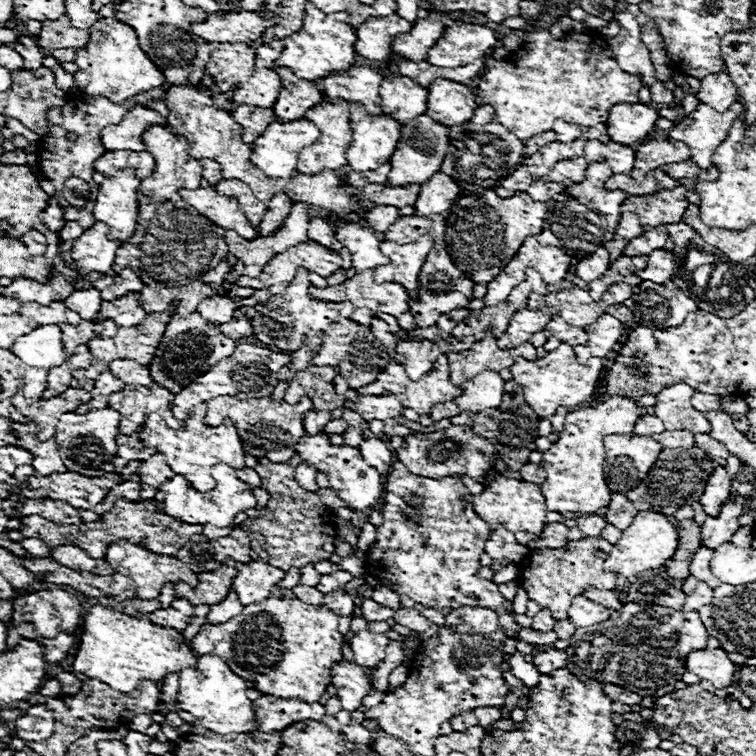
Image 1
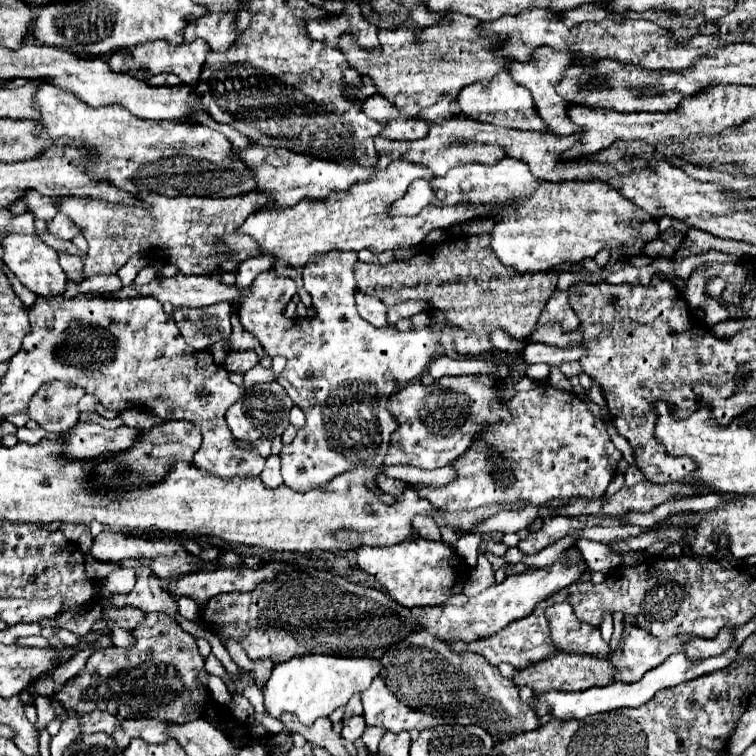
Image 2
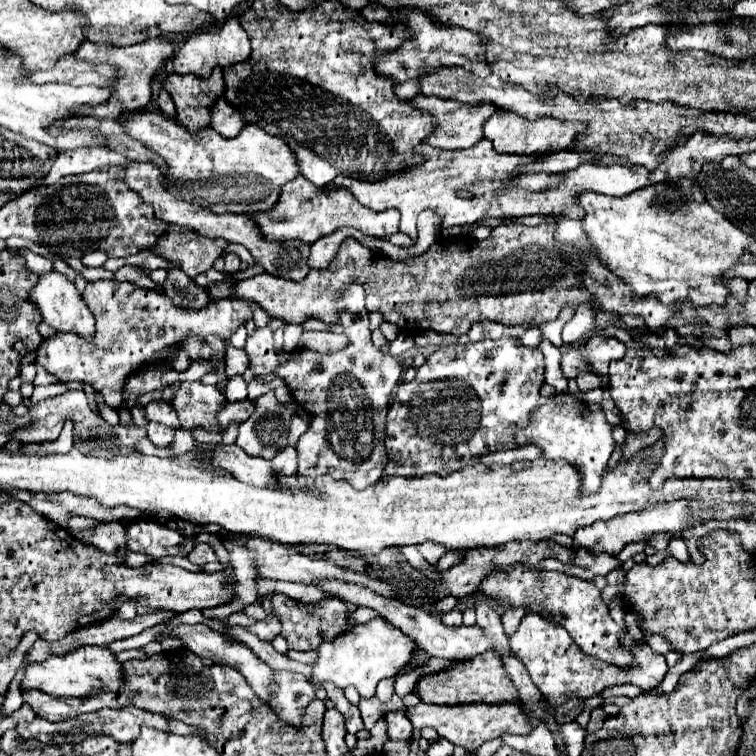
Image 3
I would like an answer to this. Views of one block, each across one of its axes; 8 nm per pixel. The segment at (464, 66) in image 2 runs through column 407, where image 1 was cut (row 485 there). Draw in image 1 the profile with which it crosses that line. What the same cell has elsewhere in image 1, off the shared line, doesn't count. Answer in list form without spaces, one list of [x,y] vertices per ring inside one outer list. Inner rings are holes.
[[[22,466],[16,470],[14,478],[30,490],[52,490],[60,500],[74,504],[74,508],[94,508],[110,492],[110,488],[120,480],[118,474],[106,476],[82,476],[78,472],[62,472],[50,476],[36,476],[32,466]]]

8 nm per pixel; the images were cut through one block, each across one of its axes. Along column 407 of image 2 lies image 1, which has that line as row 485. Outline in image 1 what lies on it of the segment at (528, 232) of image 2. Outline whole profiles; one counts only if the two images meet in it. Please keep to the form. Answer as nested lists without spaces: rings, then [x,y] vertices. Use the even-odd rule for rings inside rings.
[[[205,402],[198,403],[192,409],[190,416],[184,422],[184,428],[180,430],[172,430],[164,424],[164,420],[152,412],[148,414],[144,426],[140,428],[140,440],[146,446],[154,446],[158,452],[166,454],[170,468],[176,474],[184,474],[192,486],[200,492],[208,492],[216,486],[214,478],[210,476],[210,468],[214,464],[228,464],[232,468],[244,468],[244,450],[242,450],[242,440],[236,432],[236,426],[226,418],[220,426],[206,426],[204,418],[206,415],[207,406]]]

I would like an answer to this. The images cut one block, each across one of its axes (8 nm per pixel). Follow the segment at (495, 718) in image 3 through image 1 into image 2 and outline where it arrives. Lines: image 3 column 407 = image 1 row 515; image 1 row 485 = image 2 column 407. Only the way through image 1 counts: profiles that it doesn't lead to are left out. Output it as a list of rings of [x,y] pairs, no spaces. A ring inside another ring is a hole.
[[[378,676],[372,680],[368,690],[360,692],[360,698],[364,706],[364,720],[368,726],[382,726],[390,732],[402,732],[412,728],[424,730],[434,724],[442,724],[440,718],[432,718],[428,714],[422,714],[420,710],[402,706]]]

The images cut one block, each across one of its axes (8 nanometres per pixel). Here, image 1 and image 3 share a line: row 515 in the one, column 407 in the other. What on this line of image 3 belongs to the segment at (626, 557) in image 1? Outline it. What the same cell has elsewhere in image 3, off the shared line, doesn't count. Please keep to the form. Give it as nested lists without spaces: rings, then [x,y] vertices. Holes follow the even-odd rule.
[[[376,618],[366,624],[356,624],[348,632],[340,634],[336,640],[322,642],[318,646],[318,658],[312,664],[312,674],[308,682],[316,688],[320,688],[324,682],[336,684],[342,690],[354,686],[362,698],[372,698],[380,680],[394,676],[410,662],[412,648],[414,642],[384,618]]]

